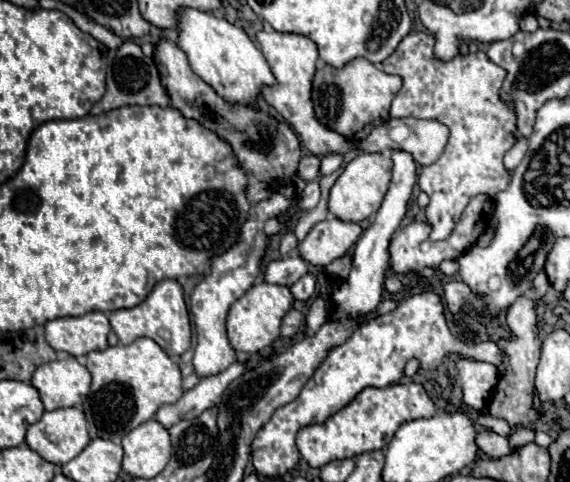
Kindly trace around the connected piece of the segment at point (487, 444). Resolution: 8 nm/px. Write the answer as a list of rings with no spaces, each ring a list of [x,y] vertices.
[[[480,429],[478,437],[476,437],[476,443],[478,443],[478,447],[480,447],[486,455],[490,455],[490,457],[494,457],[494,459],[504,457],[504,455],[510,455],[510,453],[514,451],[514,449],[510,447],[510,443],[508,443],[508,437],[500,437],[500,435],[496,435],[494,431],[490,431],[490,429]]]

